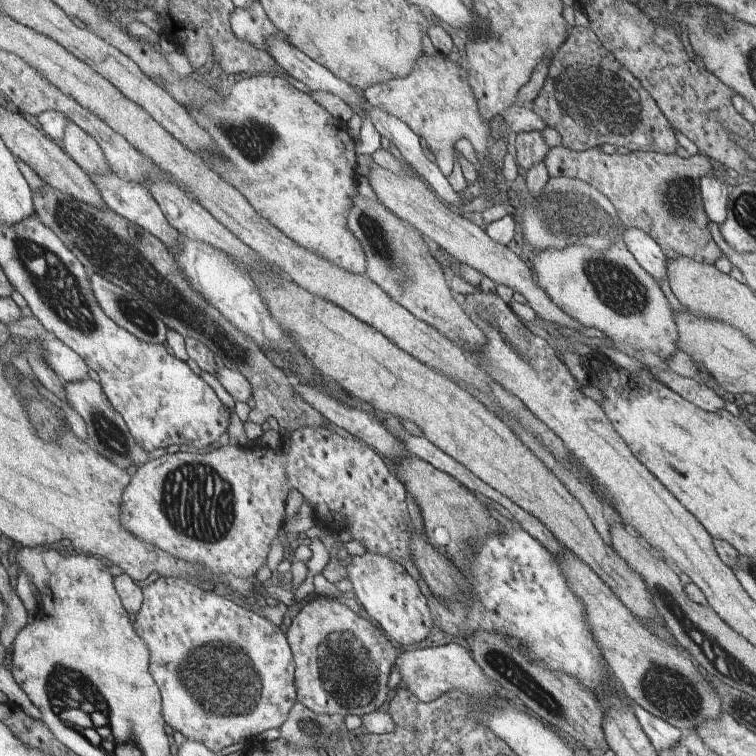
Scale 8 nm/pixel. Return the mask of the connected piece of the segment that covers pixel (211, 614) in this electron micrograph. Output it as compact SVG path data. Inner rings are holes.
M159 577L153 584L143 588L143 596L143 606L135 613L134 627L150 649L151 675L154 677L156 684L159 685L160 692L163 693L164 720L167 720L171 730L177 730L186 739L198 741L211 749L212 752L220 753L222 748L226 748L230 744L236 744L237 742L250 743L262 732L266 732L270 728L280 728L287 722L293 707L299 703L299 688L297 687L297 662L284 628L276 626L267 618L257 615L253 609L246 609L223 596L201 590L197 583L188 582L188 580L180 577Z

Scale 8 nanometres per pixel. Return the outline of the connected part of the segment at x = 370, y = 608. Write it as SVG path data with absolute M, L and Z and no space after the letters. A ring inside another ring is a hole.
M376 553L361 557L350 556L352 561L346 566L348 577L353 584L352 596L362 603L369 616L380 624L384 632L398 644L418 644L422 642L434 627L433 614L429 602L422 595L416 580L391 558Z

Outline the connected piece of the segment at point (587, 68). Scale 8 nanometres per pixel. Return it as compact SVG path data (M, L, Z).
M581 25L572 29L571 38L567 39L553 56L544 86L531 109L548 127L555 128L561 134L562 146L575 151L587 151L594 147L599 148L602 144L614 144L617 148L624 146L631 152L654 151L676 155L679 145L672 125L640 81L602 45L592 29Z

